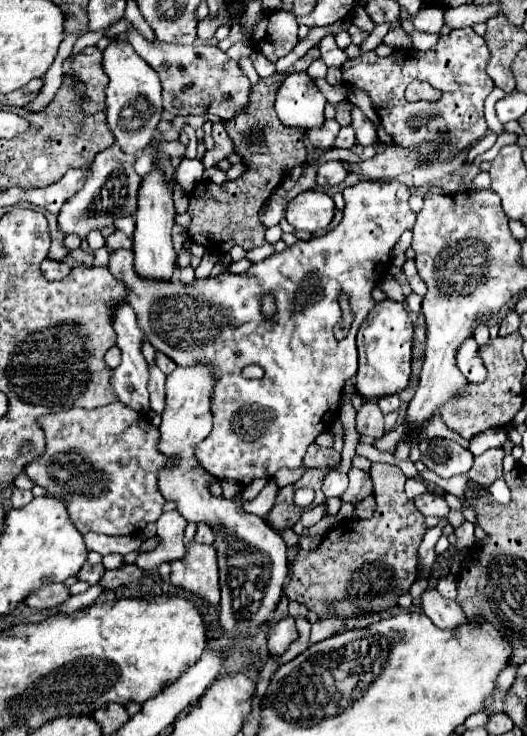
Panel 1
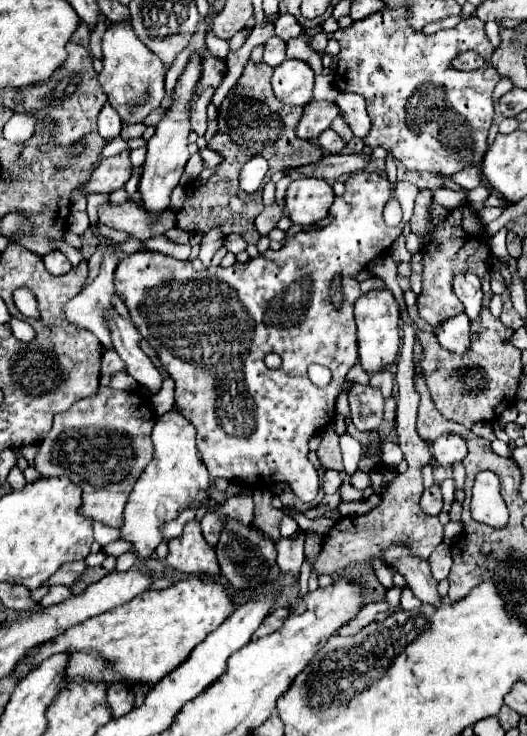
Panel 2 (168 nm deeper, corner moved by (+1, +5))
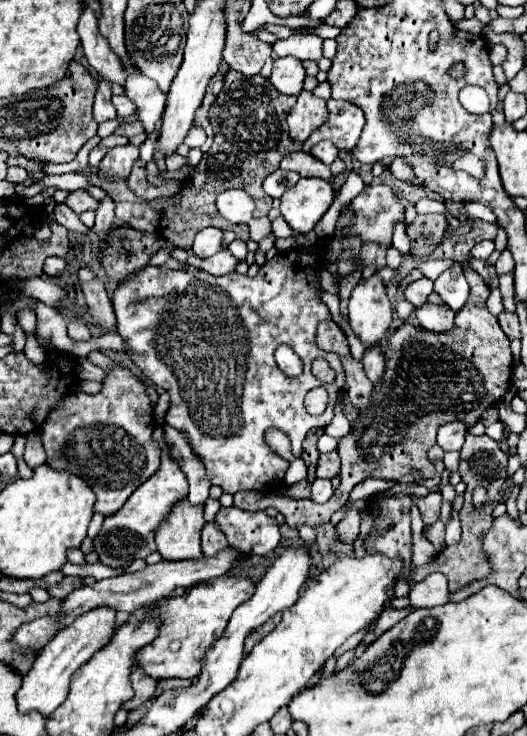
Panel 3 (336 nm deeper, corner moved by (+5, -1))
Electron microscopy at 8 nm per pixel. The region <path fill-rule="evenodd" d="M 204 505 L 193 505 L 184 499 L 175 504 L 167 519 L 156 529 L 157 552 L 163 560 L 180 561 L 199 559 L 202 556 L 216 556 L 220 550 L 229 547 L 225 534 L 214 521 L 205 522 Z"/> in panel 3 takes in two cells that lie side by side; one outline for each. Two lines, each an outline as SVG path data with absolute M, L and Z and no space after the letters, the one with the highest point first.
M184 499L175 504L167 519L160 523L156 529L155 541L157 552L163 560L180 561L188 559L199 559L204 556L201 547L201 531L205 526L203 516L204 505L193 505L189 500Z
M214 521L205 522L201 531L201 547L204 556L216 556L220 550L229 547L225 534Z

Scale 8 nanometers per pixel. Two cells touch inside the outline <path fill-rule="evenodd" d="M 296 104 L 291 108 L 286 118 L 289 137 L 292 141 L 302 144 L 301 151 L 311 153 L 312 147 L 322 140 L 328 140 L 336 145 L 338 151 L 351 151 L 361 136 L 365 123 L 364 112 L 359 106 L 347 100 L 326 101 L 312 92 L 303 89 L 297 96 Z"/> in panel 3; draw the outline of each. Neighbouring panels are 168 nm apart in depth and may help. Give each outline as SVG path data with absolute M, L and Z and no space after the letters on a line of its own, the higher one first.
M303 89L297 96L296 104L291 108L286 118L289 137L292 141L302 144L328 121L327 101L314 96L312 92Z
M334 98L327 101L327 107L328 121L302 143L301 151L311 153L312 147L322 140L333 142L338 151L351 151L358 143L365 123L360 107L347 100Z

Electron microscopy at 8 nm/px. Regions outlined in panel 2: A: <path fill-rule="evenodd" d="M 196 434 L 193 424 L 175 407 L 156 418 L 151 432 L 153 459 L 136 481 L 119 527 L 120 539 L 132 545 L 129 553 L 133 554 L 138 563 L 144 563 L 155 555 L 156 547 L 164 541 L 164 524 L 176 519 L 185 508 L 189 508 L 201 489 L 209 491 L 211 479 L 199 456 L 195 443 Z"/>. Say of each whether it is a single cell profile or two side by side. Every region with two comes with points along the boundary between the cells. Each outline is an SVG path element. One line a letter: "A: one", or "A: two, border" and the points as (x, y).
A: one

